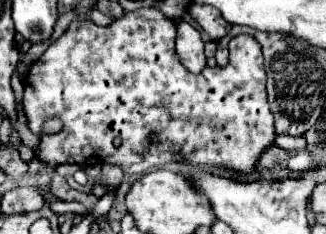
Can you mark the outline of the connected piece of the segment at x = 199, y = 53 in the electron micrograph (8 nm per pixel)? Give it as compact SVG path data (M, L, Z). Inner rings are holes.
M180 20L176 22L176 52L180 62L190 70L190 72L200 72L206 66L204 58L204 42L200 38L200 32L190 26L188 22Z

